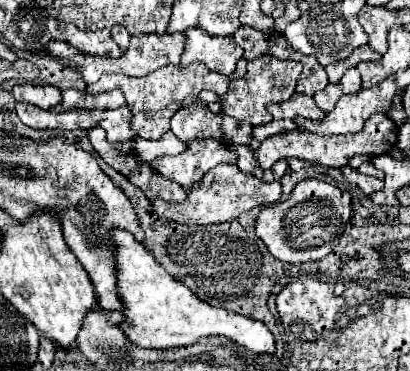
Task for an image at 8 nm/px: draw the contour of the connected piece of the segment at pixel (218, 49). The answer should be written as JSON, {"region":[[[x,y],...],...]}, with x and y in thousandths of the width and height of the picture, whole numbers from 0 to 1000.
{"region":[[[454,78],[454,127],[439,175],[454,181],[468,164],[493,164],[517,191],[561,202],[576,191],[576,170],[590,159],[595,137],[571,111],[571,100],[522,100],[493,78]]]}

